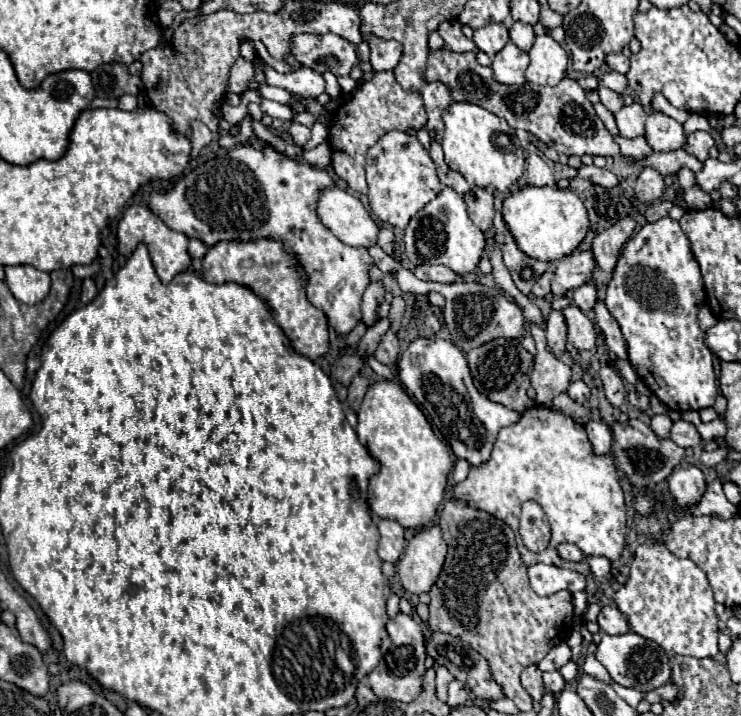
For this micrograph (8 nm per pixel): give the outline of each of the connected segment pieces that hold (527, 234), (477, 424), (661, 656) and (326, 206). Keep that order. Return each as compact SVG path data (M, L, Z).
M526 186L504 200L504 220L518 244L518 248L530 258L542 262L558 260L572 254L588 232L588 214L576 192L558 186Z
M416 338L400 356L398 378L404 388L414 394L430 422L452 446L456 458L466 458L472 466L486 462L490 458L498 430L514 424L520 418L518 412L490 402L474 388L464 352L444 338Z
M626 632L620 636L602 634L602 642L596 648L596 660L610 672L610 676L618 684L640 692L650 692L670 680L670 660L666 652L656 642L642 638L636 632Z
M328 188L320 194L318 218L344 244L370 248L378 240L378 224L370 218L362 202L340 190Z

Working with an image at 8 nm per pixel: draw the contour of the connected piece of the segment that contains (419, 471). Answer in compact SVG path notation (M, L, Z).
M376 382L368 388L357 412L356 434L380 462L380 472L370 478L368 504L374 516L394 518L404 528L428 526L444 500L452 458L448 446L434 434L430 422L398 382Z

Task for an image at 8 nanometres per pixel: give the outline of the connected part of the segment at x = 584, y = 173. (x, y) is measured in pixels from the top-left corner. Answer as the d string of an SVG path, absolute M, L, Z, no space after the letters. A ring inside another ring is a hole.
M580 166L578 168L578 178L590 180L592 184L604 186L604 188L614 188L618 186L618 178L612 170L608 168L596 168L596 166Z

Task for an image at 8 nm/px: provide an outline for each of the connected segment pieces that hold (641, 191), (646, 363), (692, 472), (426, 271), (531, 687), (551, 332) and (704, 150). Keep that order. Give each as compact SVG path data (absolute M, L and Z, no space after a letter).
M644 168L636 182L636 198L644 204L652 204L662 198L664 188L666 188L664 176L652 168Z
M662 218L656 222L648 222L636 236L632 236L614 268L614 276L608 284L606 306L610 314L622 328L628 360L636 370L638 378L650 388L660 402L664 402L670 410L702 410L714 406L718 396L716 376L712 368L712 352L704 344L704 332L698 326L698 308L706 304L704 282L700 276L700 266L692 260L692 248L688 244L688 236L680 232L680 226L672 218Z
M696 466L680 468L678 472L674 472L668 478L668 488L670 488L670 494L674 496L676 504L680 506L680 510L688 510L704 494L704 488L706 488L704 474Z
M432 264L416 266L414 274L420 280L424 280L424 282L444 282L444 284L452 284L456 280L456 274L450 268L442 266L442 264L438 264L438 266L432 266Z
M528 666L522 672L522 686L530 692L530 694L544 694L544 684L542 684L542 672L538 670L538 666Z
M552 310L546 320L546 346L556 358L560 358L566 350L566 322L562 312Z
M692 132L692 134L688 134L688 142L686 142L686 150L690 152L690 154L694 154L698 160L706 160L708 158L708 154L710 154L710 148L714 146L714 138L708 134L708 132Z

